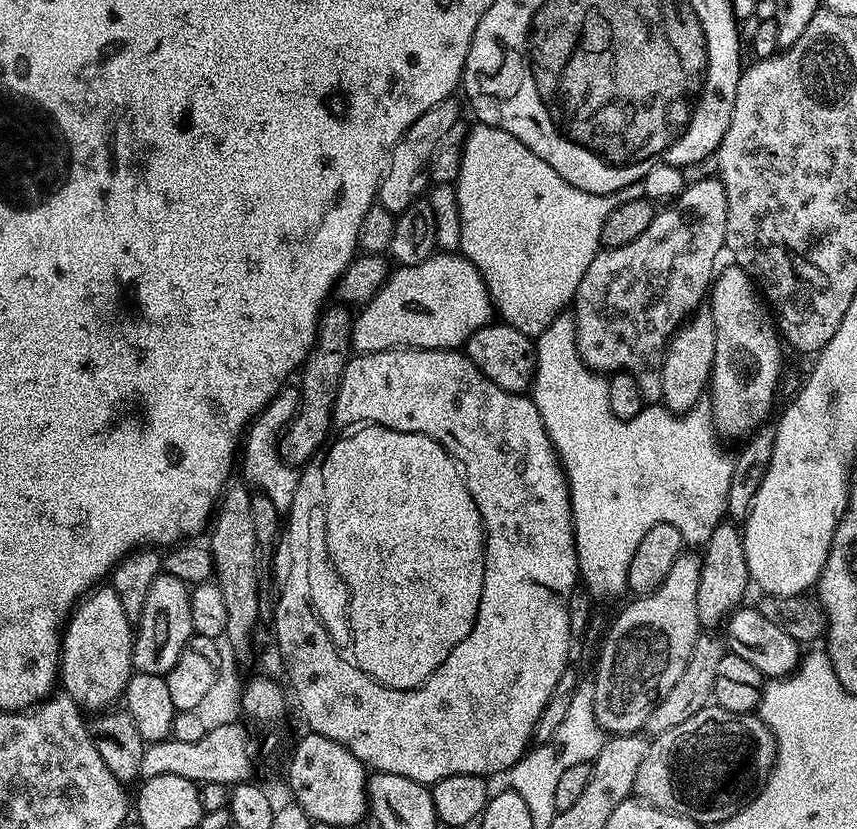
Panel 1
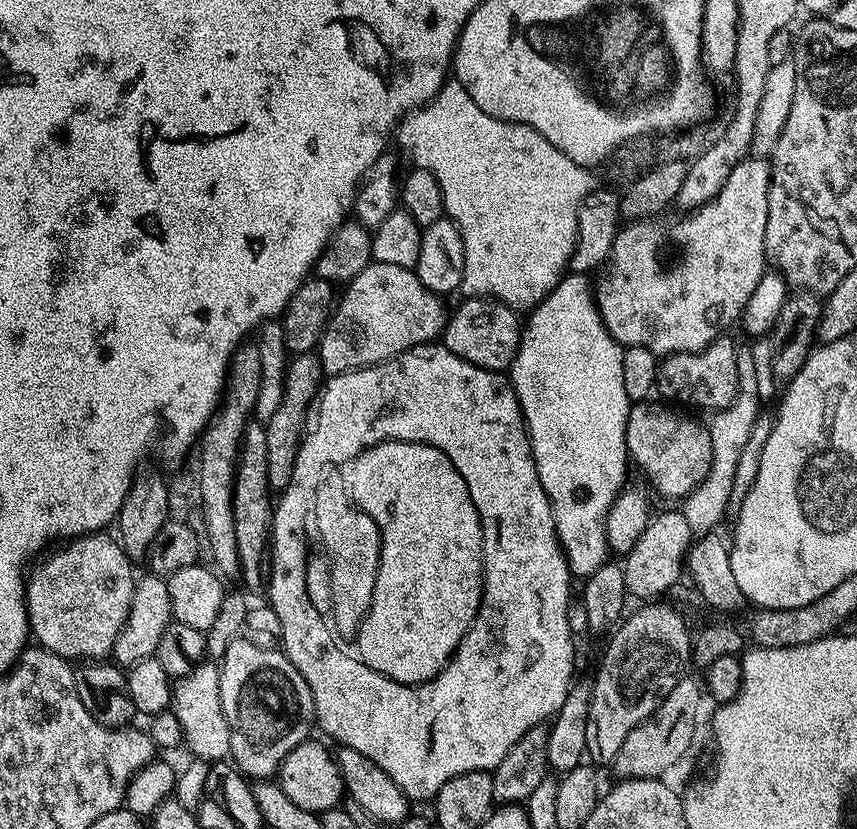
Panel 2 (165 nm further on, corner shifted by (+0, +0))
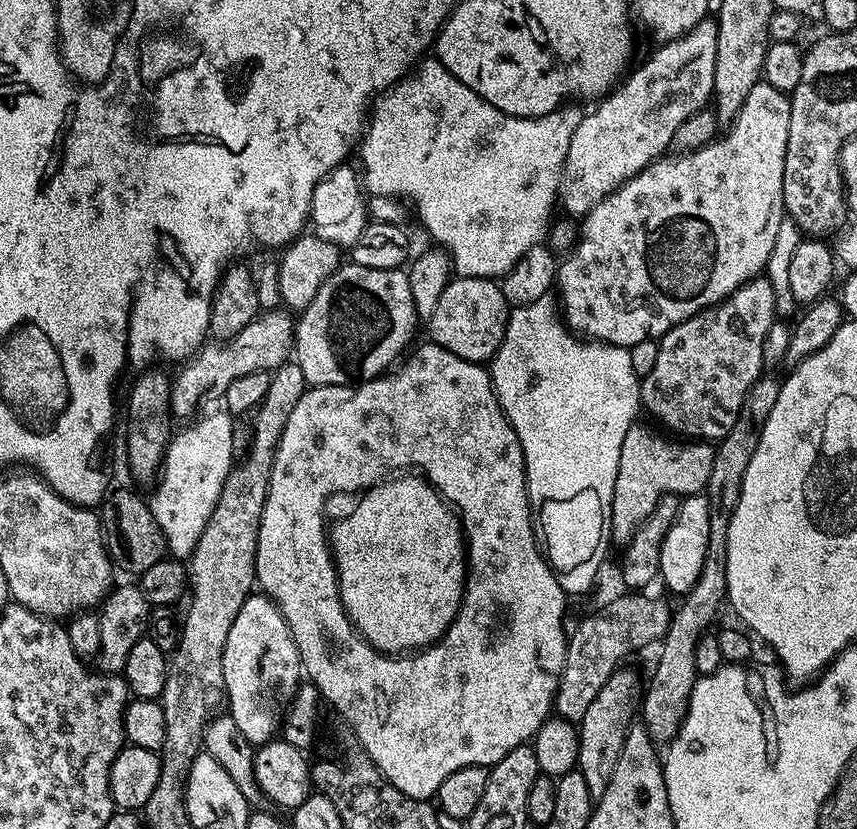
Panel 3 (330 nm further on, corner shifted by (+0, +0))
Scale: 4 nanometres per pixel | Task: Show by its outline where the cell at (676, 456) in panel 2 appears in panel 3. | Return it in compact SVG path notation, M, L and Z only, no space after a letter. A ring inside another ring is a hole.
M637 422L626 432L619 451L618 474L615 475L614 494L608 500L608 532L620 546L627 545L642 522L653 513L654 506L668 495L699 495L708 486L711 467L714 462L715 447L707 441L677 440L654 432Z

